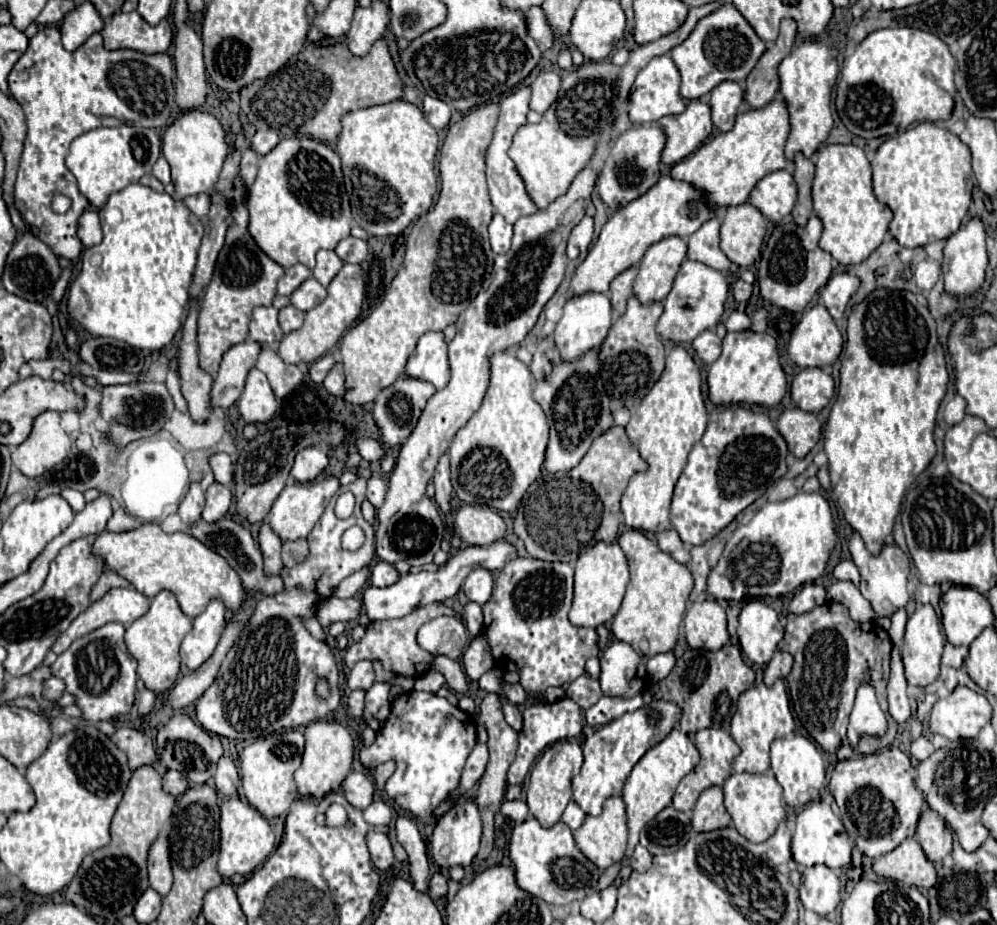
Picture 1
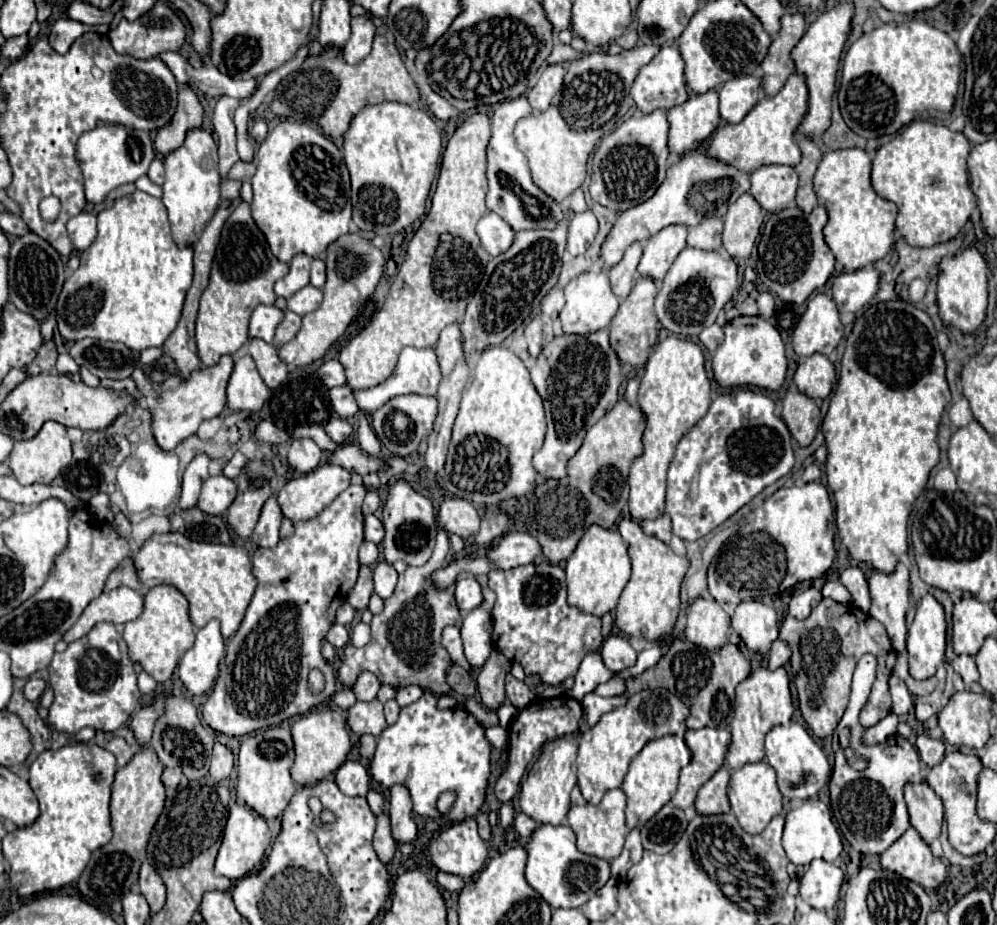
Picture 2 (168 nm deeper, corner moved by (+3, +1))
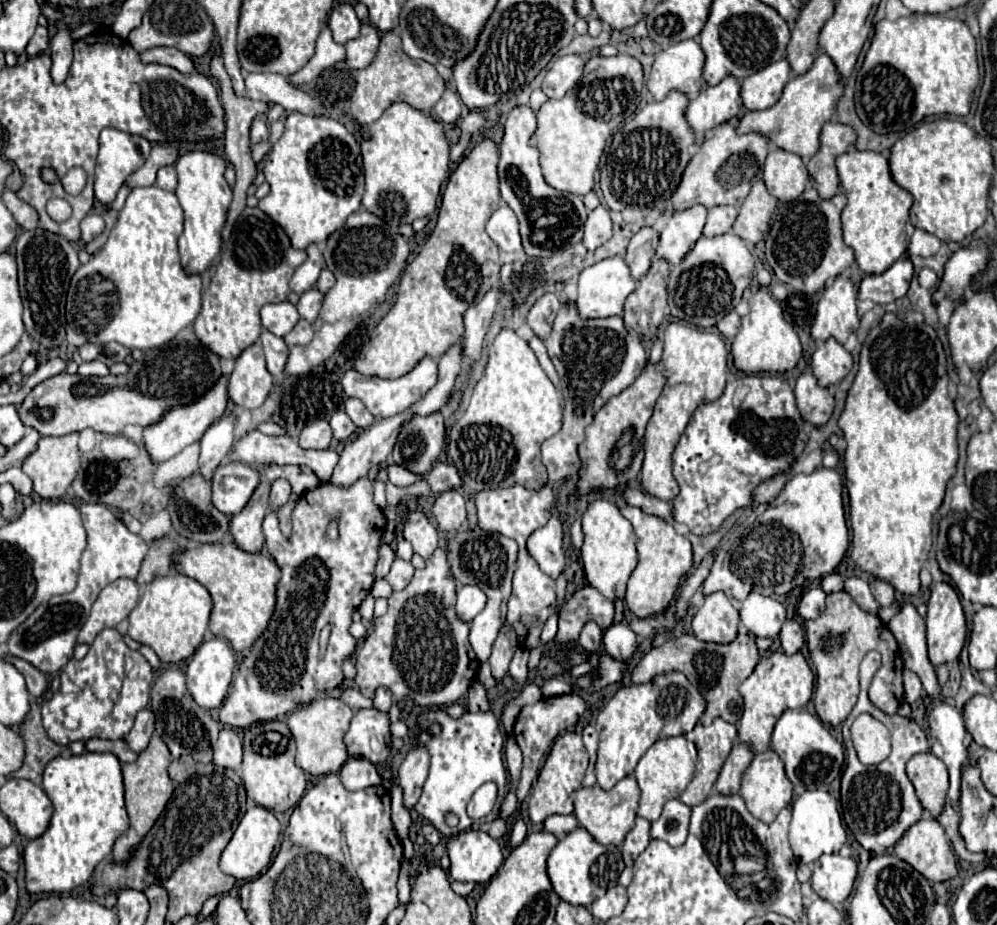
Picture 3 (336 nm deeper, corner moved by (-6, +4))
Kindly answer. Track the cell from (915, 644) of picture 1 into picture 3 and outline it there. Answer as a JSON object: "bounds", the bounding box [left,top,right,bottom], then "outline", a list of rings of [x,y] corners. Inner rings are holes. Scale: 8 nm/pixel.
{"bounds":[927,582,965,666],"outline":[[[941,582],[931,588],[927,604],[927,648],[933,666],[955,662],[965,644],[965,616],[957,592]]]}

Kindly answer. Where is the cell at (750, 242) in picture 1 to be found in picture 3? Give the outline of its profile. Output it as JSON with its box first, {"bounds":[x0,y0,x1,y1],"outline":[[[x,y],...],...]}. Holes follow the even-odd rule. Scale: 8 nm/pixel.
{"bounds":[733,182,777,244],"outline":[[[757,182],[739,208],[739,216],[733,224],[733,232],[741,240],[749,244],[757,244],[769,232],[773,210],[777,210],[777,200],[767,192],[763,182]]]}

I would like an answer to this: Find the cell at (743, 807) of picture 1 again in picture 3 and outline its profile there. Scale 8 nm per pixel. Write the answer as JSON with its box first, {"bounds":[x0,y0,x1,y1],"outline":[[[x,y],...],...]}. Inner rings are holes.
{"bounds":[739,752,793,822],"outline":[[[775,752],[755,754],[743,774],[739,794],[757,820],[773,822],[773,818],[789,806],[793,796],[793,784],[785,776],[781,758]]]}

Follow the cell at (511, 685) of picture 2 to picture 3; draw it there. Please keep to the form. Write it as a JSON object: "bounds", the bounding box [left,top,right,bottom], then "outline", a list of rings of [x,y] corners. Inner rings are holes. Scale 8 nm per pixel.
{"bounds":[509,648,529,686],"outline":[[[519,648],[515,652],[515,656],[511,660],[511,668],[509,668],[509,676],[521,686],[527,682],[527,658],[529,658],[529,650]]]}

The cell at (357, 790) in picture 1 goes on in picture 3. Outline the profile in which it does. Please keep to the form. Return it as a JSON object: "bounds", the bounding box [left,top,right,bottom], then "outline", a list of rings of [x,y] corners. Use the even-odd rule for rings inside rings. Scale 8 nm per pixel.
{"bounds":[341,758,381,790],"outline":[[[349,758],[341,768],[341,780],[347,790],[363,790],[381,784],[377,768],[365,758]]]}

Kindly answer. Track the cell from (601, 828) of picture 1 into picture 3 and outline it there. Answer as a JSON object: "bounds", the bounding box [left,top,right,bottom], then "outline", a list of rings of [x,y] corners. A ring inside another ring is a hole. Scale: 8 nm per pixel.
{"bounds":[571,776,639,846],"outline":[[[625,776],[621,782],[617,782],[609,792],[601,790],[599,786],[593,788],[579,788],[571,794],[575,804],[575,816],[583,828],[593,836],[597,844],[603,846],[621,846],[625,840],[625,834],[633,828],[633,822],[637,818],[637,804],[639,804],[639,786],[633,776]]]}

